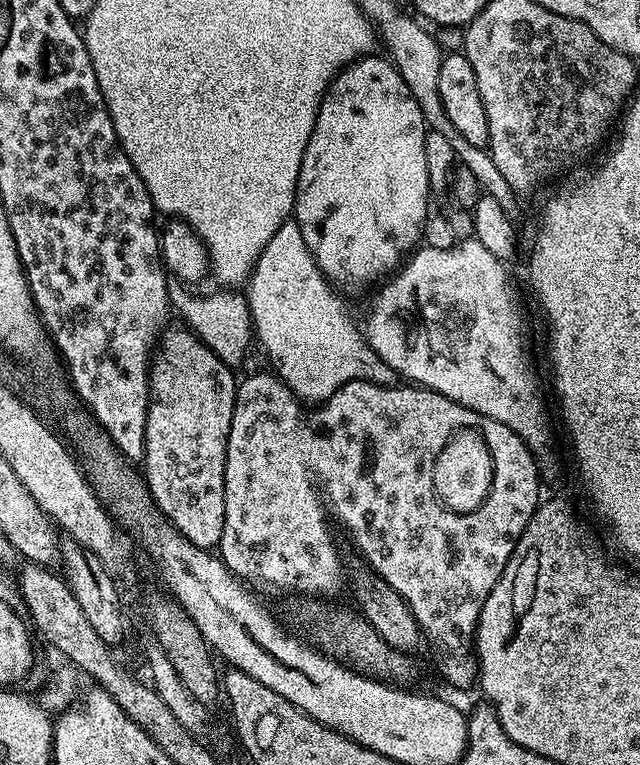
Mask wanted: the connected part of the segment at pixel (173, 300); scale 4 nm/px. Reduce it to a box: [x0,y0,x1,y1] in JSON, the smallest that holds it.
[168,276,252,369]

